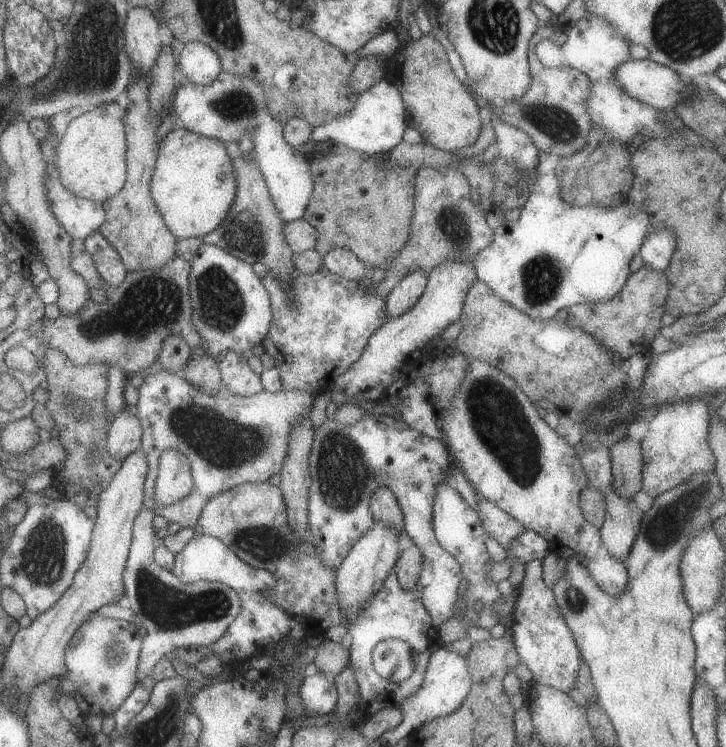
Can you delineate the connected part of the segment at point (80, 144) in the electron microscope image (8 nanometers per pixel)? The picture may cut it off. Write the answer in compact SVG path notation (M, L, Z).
M123 101L109 102L73 115L55 145L58 180L77 198L104 201L123 188L126 179L126 135Z

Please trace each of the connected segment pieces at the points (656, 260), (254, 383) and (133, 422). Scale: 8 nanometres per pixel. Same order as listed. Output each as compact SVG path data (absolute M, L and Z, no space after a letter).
M659 230L644 237L638 253L643 265L661 273L667 268L673 248L675 248L673 234L669 230Z
M224 352L218 357L218 367L220 383L227 392L246 397L262 390L260 375L249 368L246 355Z
M121 410L110 422L105 446L111 458L122 461L128 454L139 449L142 436L139 419L129 410Z

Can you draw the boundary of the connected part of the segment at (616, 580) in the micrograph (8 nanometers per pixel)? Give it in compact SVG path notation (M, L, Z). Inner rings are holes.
M607 552L595 556L595 558L586 558L582 565L587 568L591 578L595 580L599 588L609 594L609 596L619 596L623 594L627 586L628 574L626 565L620 560L615 560Z

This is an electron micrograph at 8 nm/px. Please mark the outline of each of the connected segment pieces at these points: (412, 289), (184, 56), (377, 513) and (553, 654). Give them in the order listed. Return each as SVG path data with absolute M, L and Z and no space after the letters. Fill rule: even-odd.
M415 270L410 272L403 280L391 288L386 296L386 312L388 317L397 318L411 308L415 301L423 294L426 284L426 276L423 272Z
M199 41L180 46L178 56L176 70L179 83L209 85L222 71L219 56Z
M379 486L369 496L369 510L373 522L379 522L389 530L397 530L399 534L405 532L401 509L395 496L385 486Z
M539 559L530 560L524 565L509 629L520 666L529 672L530 682L567 692L575 684L582 659L571 631L559 614L553 591L543 584L541 572Z

